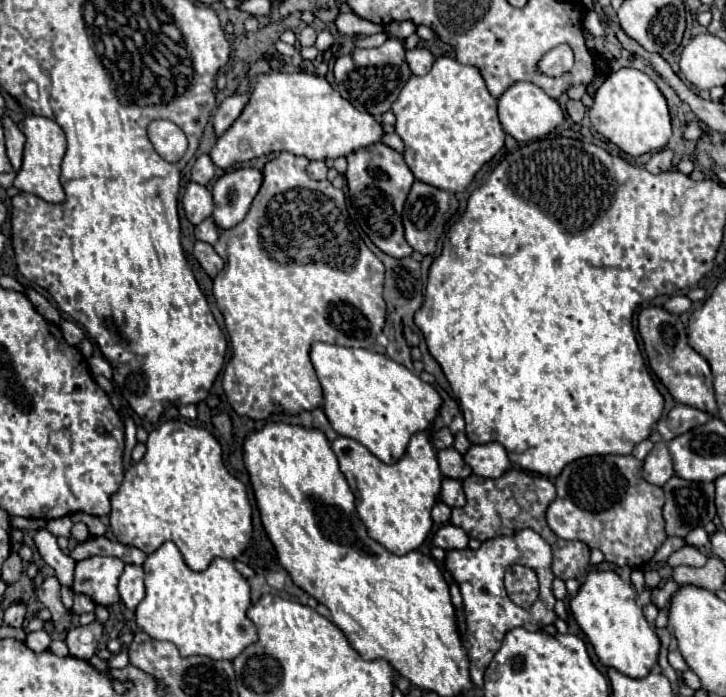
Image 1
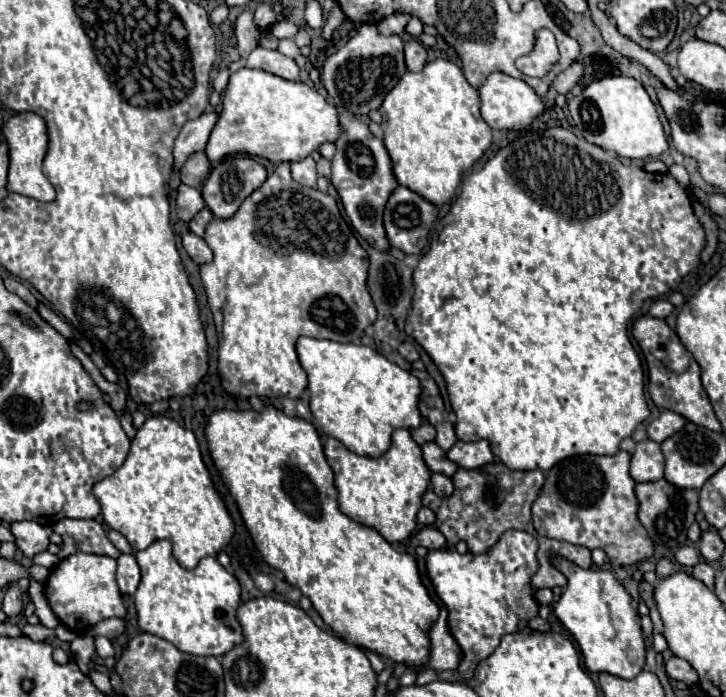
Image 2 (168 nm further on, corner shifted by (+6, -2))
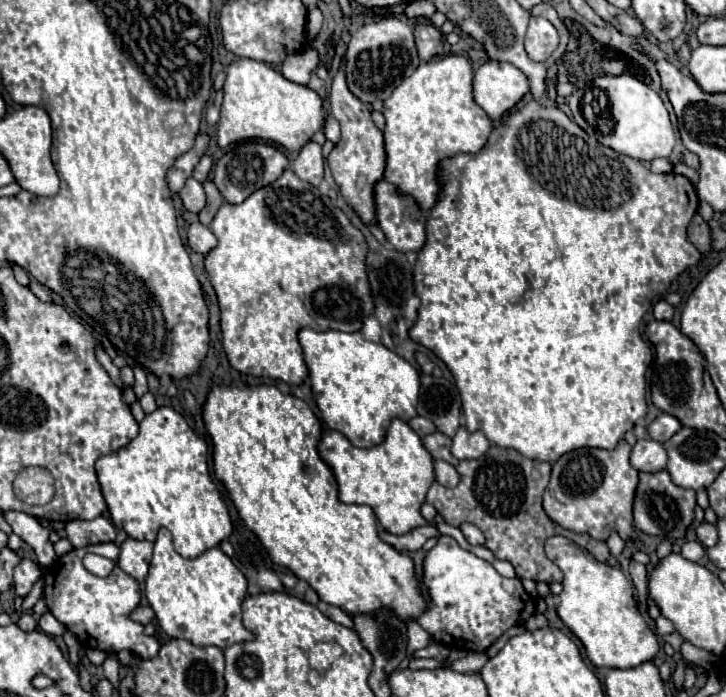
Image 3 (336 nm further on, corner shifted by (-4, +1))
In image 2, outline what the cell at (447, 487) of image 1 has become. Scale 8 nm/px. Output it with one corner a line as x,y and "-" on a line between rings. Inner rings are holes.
432,473
432,481
430,481
430,483
432,483
432,489
434,489
436,495
448,497
448,495
452,495
452,491
454,491
452,479
446,477
446,475
442,475
442,473

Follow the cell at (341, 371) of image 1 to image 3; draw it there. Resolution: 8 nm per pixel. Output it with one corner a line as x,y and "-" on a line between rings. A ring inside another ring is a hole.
302,328
298,340
324,422
330,430
342,432
354,446
378,446
392,420
412,420
416,416
420,374
384,344
368,342
362,332
314,332
312,328

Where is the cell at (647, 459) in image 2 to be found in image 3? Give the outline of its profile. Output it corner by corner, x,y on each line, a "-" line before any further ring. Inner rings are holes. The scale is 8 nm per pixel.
642,438
632,448
630,464
638,472
660,472
660,470
666,470
668,456
666,456
666,450
662,448
660,442
650,440
650,438

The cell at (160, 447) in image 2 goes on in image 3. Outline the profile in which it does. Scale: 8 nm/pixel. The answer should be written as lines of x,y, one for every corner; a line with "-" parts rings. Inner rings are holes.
156,408
148,414
140,422
140,434
126,448
96,460
96,474
114,526
124,528
128,536
136,540
154,542
158,530
164,526
172,532
174,548
180,556
198,558
202,552
220,546
220,542
232,534
228,508
208,470
208,446
198,434
194,434
182,414
172,408

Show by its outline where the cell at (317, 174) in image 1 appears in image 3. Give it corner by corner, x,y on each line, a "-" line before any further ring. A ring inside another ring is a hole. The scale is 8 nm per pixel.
308,142
298,158
292,164
292,170
296,176
304,182
310,182
312,186
318,186
324,180
324,158
322,158
322,148
316,142

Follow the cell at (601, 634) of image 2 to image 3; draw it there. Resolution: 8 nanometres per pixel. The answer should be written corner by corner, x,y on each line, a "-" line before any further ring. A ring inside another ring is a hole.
564,536
546,540
546,556
564,572
558,616
582,640
586,656
594,666
636,668
658,654
660,646
656,634
638,612
634,584
620,568
594,560
590,552
578,548

